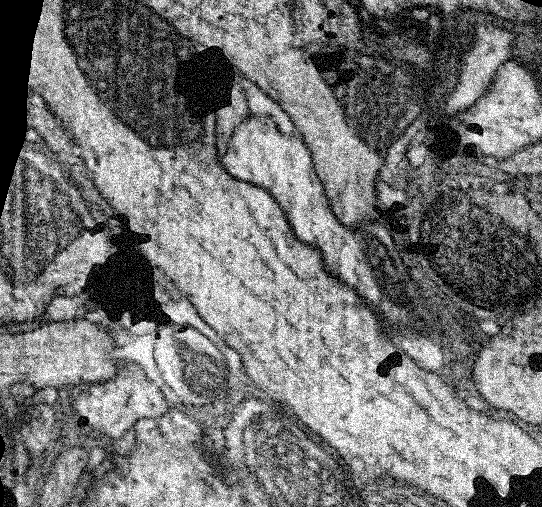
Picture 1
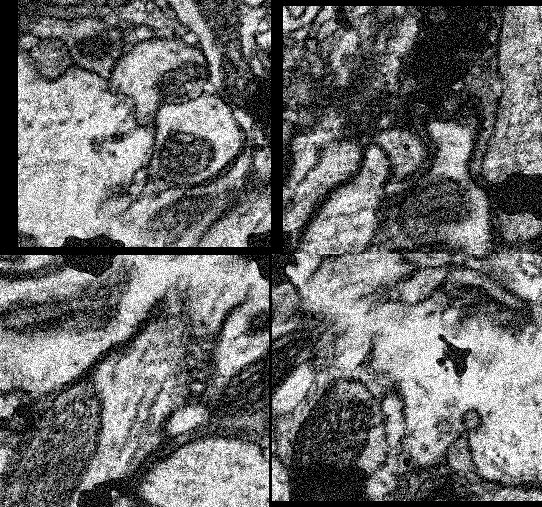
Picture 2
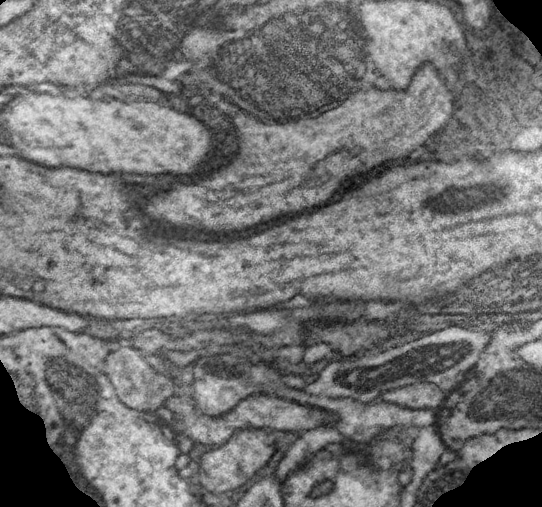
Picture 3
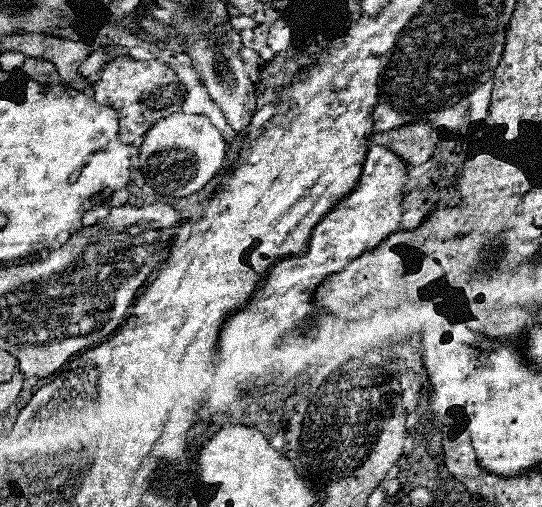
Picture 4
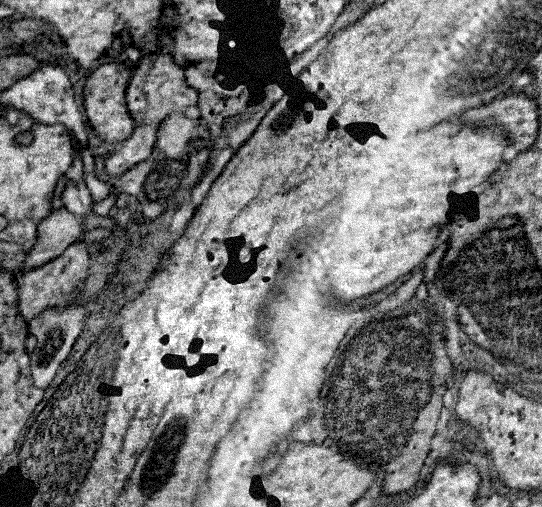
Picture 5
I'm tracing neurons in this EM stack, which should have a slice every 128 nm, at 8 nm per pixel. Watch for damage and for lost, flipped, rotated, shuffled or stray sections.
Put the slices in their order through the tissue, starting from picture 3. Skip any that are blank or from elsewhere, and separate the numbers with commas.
3, 5, 1, 4, 2

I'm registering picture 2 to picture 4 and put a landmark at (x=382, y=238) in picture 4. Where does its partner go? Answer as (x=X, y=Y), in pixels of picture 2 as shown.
(x=390, y=239)

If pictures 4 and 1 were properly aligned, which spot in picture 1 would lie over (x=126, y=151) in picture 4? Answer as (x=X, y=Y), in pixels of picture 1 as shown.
(x=175, y=413)

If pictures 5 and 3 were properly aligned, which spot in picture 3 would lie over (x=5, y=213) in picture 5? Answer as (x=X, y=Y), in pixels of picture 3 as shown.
(x=381, y=471)

